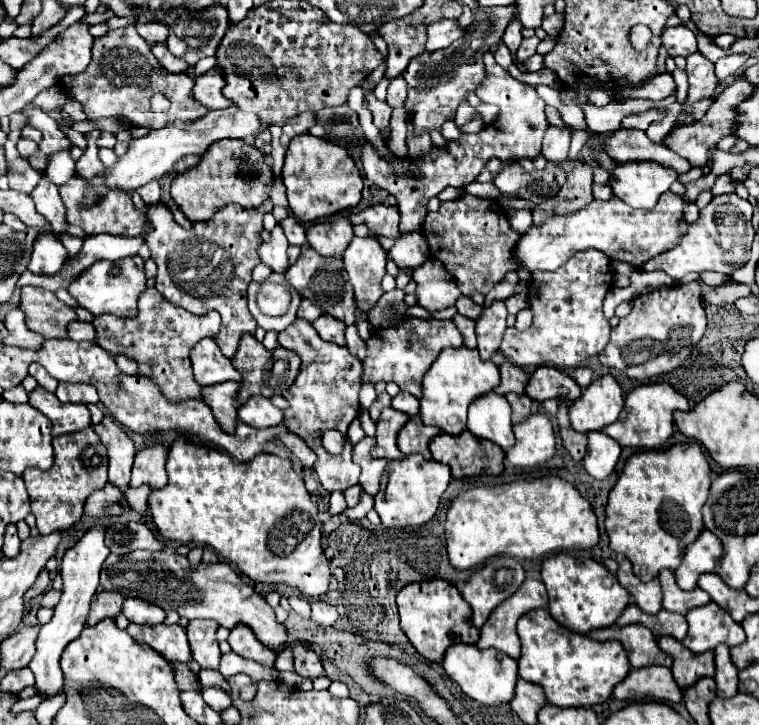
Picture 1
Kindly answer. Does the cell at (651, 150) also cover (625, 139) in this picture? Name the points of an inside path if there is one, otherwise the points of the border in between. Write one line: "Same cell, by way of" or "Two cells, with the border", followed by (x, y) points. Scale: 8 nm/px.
Same cell, by way of (638, 142)

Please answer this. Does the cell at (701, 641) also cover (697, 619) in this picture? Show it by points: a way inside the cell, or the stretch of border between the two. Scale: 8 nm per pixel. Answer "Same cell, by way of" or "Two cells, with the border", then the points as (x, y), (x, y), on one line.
Same cell, by way of (700, 630)

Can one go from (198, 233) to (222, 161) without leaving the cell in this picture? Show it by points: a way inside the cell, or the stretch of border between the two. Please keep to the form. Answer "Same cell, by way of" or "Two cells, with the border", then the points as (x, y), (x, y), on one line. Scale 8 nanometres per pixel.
Two cells, with the border (193, 223), (209, 221), (221, 208), (232, 203), (239, 204), (245, 210), (251, 210), (258, 208), (265, 200), (270, 198)

